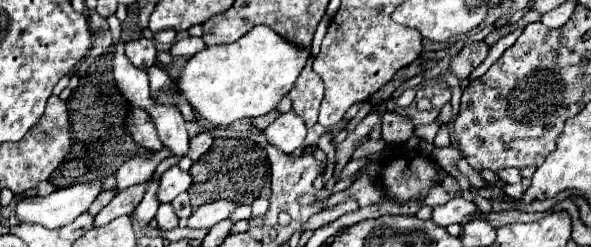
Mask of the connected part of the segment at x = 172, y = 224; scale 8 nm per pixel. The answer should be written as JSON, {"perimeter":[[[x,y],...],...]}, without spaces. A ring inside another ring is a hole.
{"perimeter":[[[160,204],[158,214],[156,214],[156,222],[160,230],[172,230],[178,226],[178,216],[174,214],[174,208],[170,204]]]}

